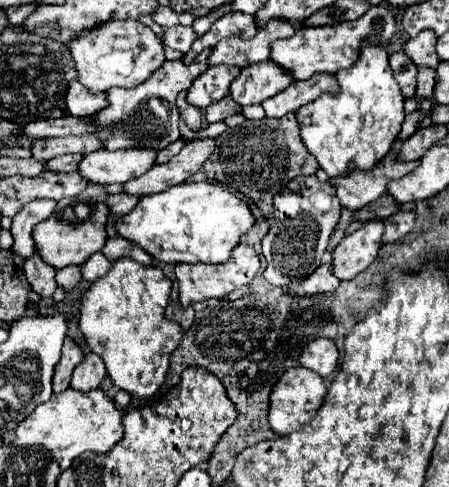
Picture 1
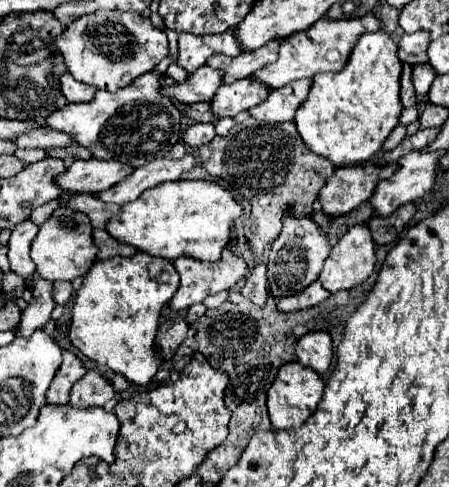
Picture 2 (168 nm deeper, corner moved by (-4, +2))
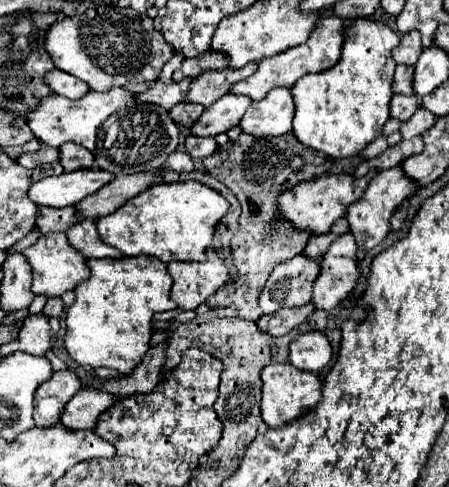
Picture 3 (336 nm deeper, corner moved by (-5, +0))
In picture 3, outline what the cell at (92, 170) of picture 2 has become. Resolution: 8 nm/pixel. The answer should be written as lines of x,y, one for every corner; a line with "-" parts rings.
81,168
75,172
63,172
59,176
43,178
29,188
29,198
37,206
75,206
85,196
97,192
109,184
115,176
99,168

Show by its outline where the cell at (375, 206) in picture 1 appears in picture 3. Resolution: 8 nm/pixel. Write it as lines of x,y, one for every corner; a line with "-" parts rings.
333,232
315,234
315,236
311,236
311,240
309,240
307,248
303,250
303,254
309,256
309,258
313,258
313,260
321,260
323,254
325,254
325,252
329,250
329,246
333,244
335,238
337,238
337,234
333,234

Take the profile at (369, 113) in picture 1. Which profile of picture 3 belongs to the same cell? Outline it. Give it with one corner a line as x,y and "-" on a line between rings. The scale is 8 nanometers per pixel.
349,20
345,30
343,54
341,60
319,74
311,74
311,78
301,78
291,88
295,100
295,118
293,132
303,146
309,146
317,152
323,152
331,158
353,158
367,148
377,136
381,136
385,122
389,116
389,100
393,98
393,72
395,60
391,58
391,50
399,44
399,36
381,22
371,20

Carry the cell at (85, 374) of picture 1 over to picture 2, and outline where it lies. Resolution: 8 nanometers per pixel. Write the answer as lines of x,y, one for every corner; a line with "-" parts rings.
94,370
86,372
86,376
80,378
80,382
76,382
70,394
70,406
74,408
94,408
94,406
106,408
114,400
116,400
114,386
110,384
110,380
102,378

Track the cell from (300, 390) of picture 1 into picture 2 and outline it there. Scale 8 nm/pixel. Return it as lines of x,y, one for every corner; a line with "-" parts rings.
286,362
284,366
280,366
280,370
268,390
268,402
266,402
272,428
288,430
288,428
302,426
306,422
306,418
316,410
318,402
322,400
322,390
324,390
322,378
314,370
300,366
300,362

